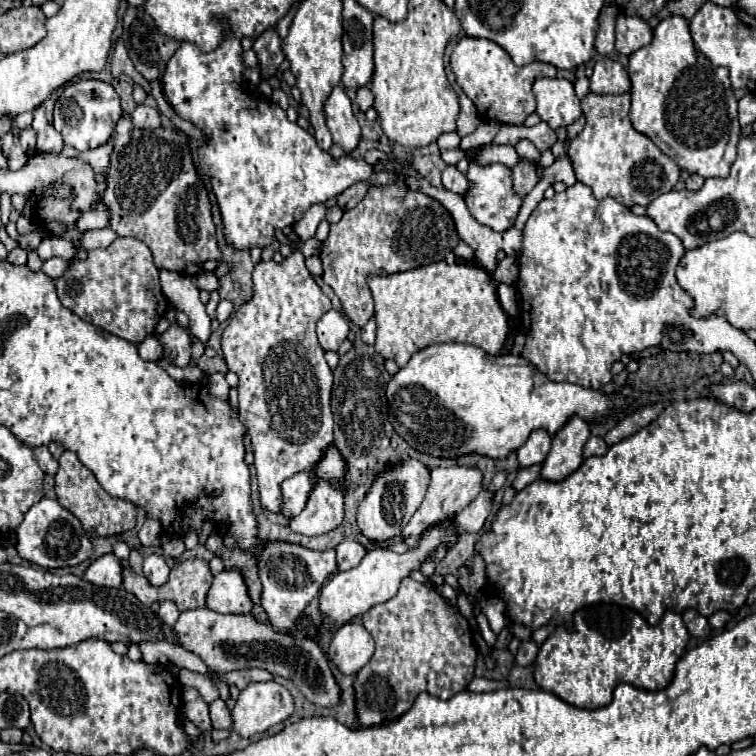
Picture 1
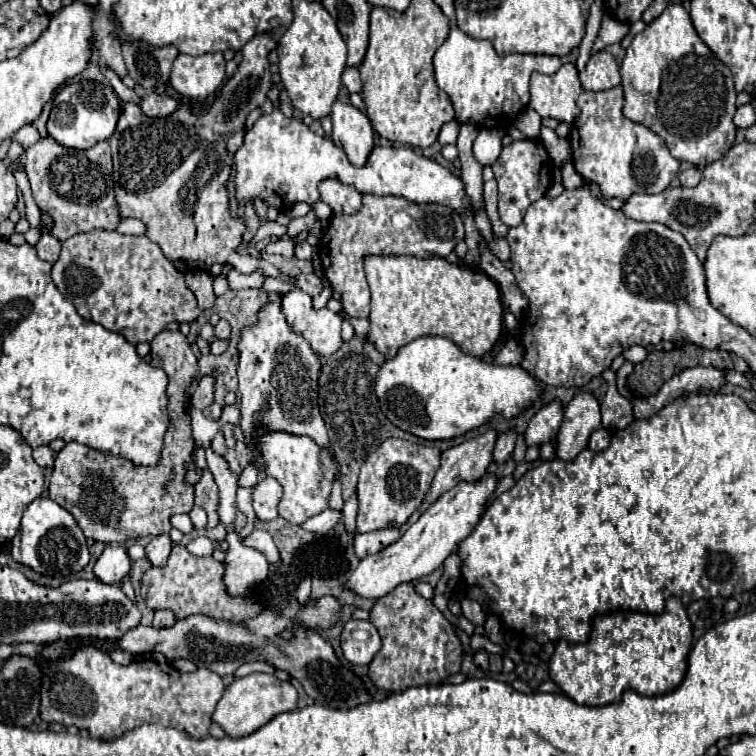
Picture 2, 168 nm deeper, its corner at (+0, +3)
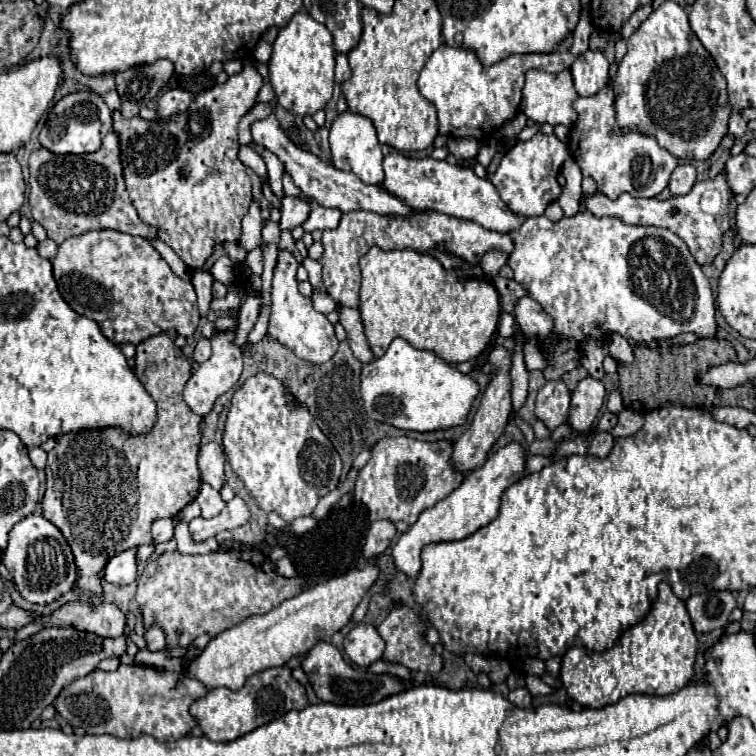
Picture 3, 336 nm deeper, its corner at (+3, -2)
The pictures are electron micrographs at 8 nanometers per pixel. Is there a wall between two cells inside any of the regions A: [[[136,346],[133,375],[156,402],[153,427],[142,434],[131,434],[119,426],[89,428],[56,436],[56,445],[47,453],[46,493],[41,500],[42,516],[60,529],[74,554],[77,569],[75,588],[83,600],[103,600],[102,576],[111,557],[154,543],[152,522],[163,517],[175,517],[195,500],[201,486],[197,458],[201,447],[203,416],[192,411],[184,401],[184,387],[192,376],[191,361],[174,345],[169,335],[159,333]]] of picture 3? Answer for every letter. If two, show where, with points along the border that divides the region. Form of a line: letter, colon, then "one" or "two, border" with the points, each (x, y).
A: one

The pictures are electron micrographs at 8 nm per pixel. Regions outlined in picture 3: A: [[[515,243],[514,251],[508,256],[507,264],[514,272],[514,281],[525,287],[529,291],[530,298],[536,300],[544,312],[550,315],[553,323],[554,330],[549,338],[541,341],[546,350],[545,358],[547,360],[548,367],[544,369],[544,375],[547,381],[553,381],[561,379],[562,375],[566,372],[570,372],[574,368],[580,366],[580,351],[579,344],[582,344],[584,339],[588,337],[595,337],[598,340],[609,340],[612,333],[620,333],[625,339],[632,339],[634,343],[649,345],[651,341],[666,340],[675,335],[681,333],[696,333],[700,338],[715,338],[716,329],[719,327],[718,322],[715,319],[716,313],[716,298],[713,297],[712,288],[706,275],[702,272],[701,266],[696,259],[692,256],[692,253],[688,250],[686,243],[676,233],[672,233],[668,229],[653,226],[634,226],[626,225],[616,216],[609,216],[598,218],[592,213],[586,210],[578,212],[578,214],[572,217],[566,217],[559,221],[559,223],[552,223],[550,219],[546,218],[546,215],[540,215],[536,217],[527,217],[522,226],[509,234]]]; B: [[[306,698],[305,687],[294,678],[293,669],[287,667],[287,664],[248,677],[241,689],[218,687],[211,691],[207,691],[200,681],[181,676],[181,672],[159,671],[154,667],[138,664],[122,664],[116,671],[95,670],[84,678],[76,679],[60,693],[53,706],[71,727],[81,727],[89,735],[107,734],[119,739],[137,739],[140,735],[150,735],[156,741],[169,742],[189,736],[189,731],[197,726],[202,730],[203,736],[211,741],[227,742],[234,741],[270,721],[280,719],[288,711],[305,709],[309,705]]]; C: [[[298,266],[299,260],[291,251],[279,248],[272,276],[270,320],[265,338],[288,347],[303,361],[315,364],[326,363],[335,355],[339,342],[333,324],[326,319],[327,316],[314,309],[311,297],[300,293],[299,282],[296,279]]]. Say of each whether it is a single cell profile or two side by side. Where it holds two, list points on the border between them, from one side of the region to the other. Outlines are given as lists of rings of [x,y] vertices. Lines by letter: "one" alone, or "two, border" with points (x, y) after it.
A: one
B: two, border (208, 692), (200, 696), (188, 708), (189, 714), (196, 721), (197, 725)
C: one

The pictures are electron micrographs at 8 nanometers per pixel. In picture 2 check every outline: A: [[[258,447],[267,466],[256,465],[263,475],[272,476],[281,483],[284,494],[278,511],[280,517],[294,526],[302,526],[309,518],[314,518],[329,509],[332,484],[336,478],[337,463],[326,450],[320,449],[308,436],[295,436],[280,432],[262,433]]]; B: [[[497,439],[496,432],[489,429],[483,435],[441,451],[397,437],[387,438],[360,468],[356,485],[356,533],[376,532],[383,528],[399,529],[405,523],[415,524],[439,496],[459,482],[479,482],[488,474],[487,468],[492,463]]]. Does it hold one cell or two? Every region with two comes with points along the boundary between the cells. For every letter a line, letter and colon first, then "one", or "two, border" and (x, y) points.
A: one
B: two, border (442, 451), (428, 490), (407, 522)

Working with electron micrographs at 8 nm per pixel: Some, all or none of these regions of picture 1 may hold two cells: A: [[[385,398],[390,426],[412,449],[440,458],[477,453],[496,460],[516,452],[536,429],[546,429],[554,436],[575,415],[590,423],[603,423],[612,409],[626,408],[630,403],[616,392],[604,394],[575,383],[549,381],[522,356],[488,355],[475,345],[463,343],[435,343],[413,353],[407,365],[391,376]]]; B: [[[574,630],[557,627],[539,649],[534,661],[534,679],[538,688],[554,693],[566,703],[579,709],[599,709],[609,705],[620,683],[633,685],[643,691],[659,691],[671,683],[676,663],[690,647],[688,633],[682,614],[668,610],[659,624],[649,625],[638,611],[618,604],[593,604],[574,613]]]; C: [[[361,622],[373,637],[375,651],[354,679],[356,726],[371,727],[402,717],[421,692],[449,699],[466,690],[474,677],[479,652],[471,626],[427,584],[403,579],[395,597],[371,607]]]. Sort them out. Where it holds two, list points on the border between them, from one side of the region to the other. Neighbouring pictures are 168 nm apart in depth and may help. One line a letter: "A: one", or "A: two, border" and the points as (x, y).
A: one
B: one
C: one

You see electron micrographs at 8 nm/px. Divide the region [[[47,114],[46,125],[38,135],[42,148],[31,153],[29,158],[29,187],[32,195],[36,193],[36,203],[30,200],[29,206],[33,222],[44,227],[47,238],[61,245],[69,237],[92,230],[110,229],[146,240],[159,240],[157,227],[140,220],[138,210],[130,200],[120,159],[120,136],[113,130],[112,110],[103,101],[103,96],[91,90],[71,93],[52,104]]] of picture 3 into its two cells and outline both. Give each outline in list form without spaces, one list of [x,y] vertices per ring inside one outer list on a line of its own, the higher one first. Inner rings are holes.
[[[81,90],[62,97],[52,104],[47,114],[46,125],[42,127],[38,139],[43,149],[56,155],[95,153],[100,149],[105,135],[113,130],[112,110],[103,101],[103,96],[91,90]]]
[[[111,130],[95,153],[56,155],[43,148],[31,153],[29,187],[32,195],[36,193],[36,203],[30,200],[29,206],[33,222],[44,227],[47,238],[61,245],[69,237],[110,229],[146,240],[159,240],[157,227],[140,220],[138,210],[130,200],[120,159],[120,145],[119,134]]]

